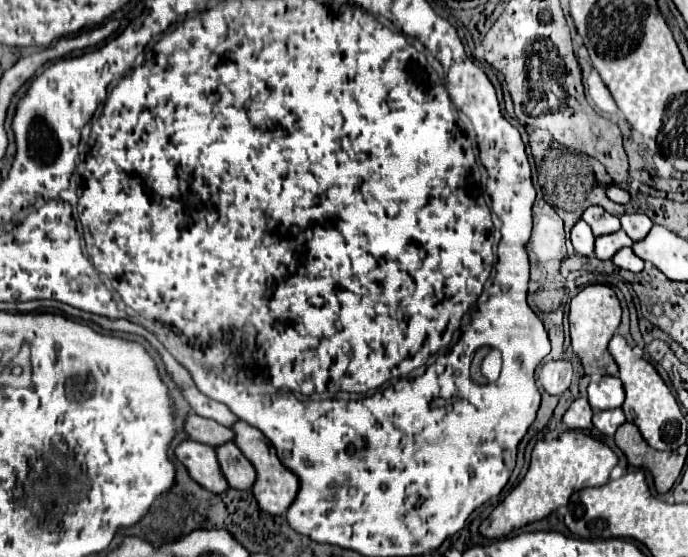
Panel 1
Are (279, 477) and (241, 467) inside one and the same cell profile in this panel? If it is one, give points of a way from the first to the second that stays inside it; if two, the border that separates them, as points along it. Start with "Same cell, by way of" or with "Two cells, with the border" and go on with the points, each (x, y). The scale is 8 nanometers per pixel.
Two cells, with the border (233, 442), (255, 468), (256, 477), (252, 490)

